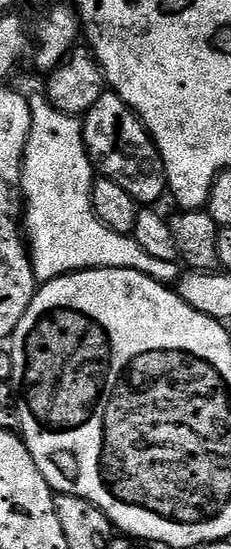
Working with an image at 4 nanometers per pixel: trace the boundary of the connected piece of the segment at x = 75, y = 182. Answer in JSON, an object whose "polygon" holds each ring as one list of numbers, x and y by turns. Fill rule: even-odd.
{"polygon":[[43,94,28,99,31,123,28,140,24,150,24,172,20,178,22,207,26,212,26,243,32,256,32,268,41,284,51,279,60,279,76,271,95,271,97,267,106,269,130,269,143,275,149,275,154,281,165,285,175,284,182,271,176,263,158,261,150,257,142,245,132,240,131,235,114,233,96,216,92,208,92,185,94,168,88,150,84,144,84,128,81,120,74,115,67,115,56,108]]}

